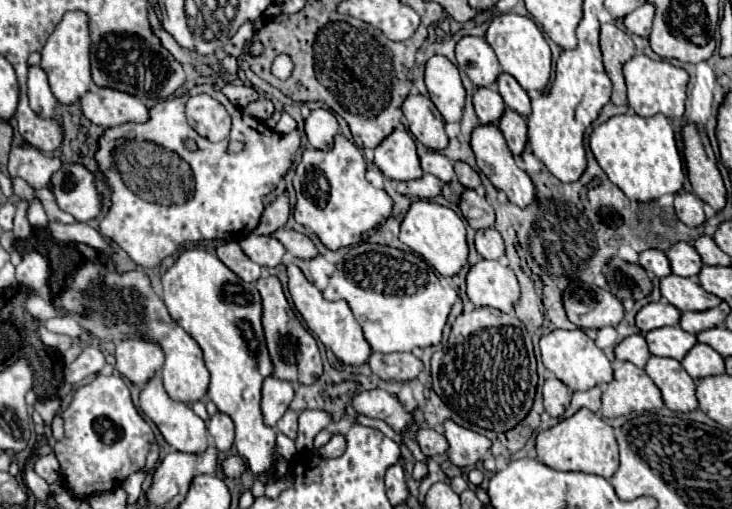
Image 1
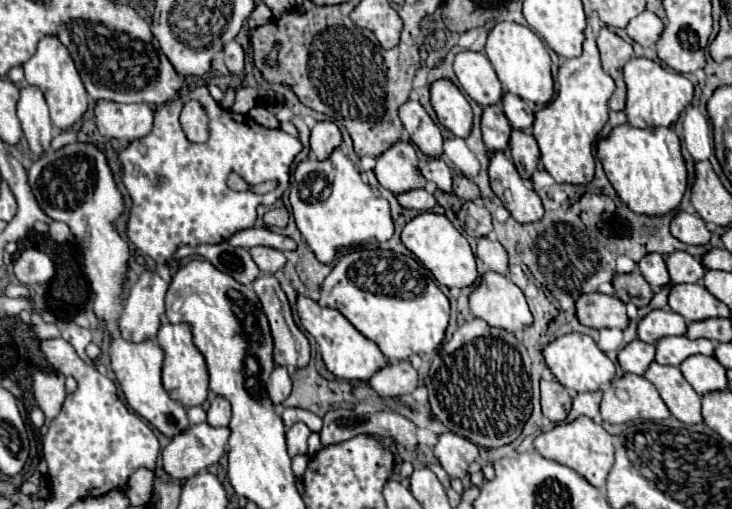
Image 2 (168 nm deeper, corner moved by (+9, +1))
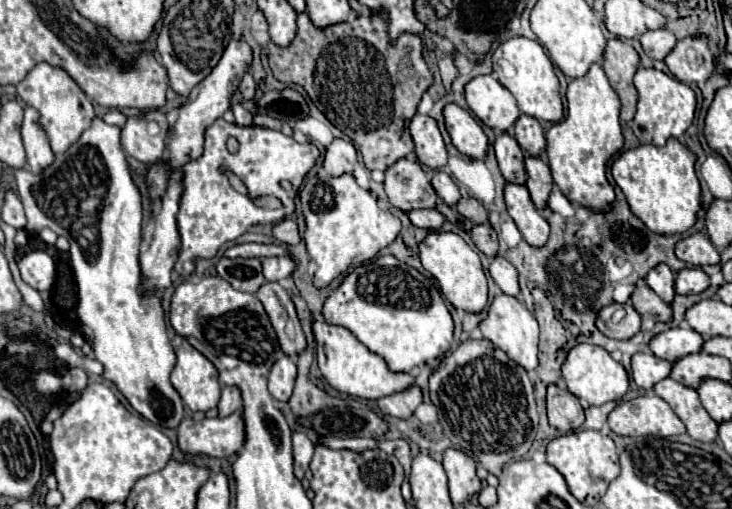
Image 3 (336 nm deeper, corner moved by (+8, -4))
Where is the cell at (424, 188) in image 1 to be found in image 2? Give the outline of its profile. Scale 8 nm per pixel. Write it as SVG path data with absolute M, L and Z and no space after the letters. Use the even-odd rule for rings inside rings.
M416 189L416 191L408 191L408 193L398 195L398 203L406 209L416 209L416 211L424 213L436 205L436 199L426 189Z

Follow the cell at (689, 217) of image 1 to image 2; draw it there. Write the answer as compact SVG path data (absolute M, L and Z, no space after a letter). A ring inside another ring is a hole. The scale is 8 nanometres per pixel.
M686 211L676 213L670 225L670 231L678 241L688 245L706 245L710 241L710 231L706 223L700 217L690 215Z

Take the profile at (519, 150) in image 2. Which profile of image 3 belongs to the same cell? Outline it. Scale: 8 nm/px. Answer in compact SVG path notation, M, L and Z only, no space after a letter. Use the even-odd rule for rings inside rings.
M527 156L525 158L525 170L527 170L527 190L531 192L531 198L535 202L537 208L547 204L547 196L551 192L553 180L551 180L551 172L549 166L543 158L535 158L535 156Z

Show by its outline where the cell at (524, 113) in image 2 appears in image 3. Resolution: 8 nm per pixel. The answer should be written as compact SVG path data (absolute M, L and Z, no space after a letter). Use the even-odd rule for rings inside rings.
M521 114L513 126L513 136L529 156L541 156L545 150L545 134L537 118Z

